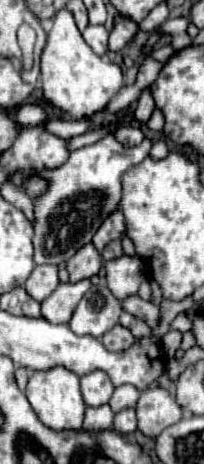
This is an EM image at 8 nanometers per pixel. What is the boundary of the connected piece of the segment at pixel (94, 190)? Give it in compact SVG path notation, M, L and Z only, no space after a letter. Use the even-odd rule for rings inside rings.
M113 134L107 138L71 152L69 160L57 170L41 172L49 180L49 190L35 198L35 264L59 264L67 262L81 246L89 244L101 222L115 210L121 200L121 174L141 162L151 150L151 138L145 138L137 146L125 146L117 142Z

